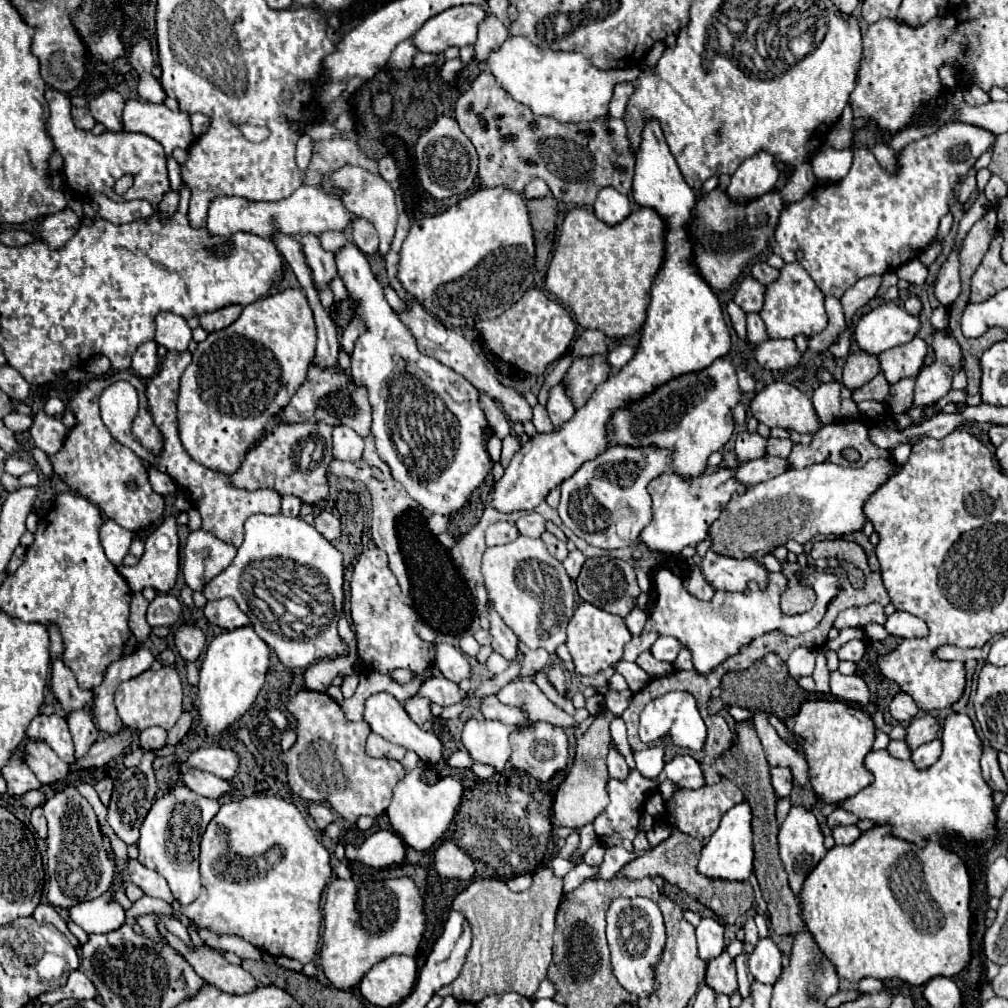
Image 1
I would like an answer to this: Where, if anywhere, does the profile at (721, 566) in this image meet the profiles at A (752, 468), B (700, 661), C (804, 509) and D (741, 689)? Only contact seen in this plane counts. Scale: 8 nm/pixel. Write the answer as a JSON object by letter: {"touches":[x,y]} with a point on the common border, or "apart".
{"A":"apart","B":{"touches":[746,585]},"C":{"touches":[733,557]},"D":"apart"}

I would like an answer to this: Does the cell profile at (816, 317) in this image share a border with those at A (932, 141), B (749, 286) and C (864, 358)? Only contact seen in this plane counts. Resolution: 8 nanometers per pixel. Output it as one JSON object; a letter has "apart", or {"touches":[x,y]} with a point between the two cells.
{"A":{"touches":[811,277]},"B":{"touches":[763,300]},"C":"apart"}

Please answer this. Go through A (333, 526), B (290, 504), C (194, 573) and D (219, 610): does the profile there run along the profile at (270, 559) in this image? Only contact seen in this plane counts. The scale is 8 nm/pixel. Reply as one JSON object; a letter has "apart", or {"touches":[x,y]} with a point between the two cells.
{"A":{"touches":[323,536]},"B":{"touches":[288,515]},"C":{"touches":[221,571]},"D":{"touches":[236,603]}}

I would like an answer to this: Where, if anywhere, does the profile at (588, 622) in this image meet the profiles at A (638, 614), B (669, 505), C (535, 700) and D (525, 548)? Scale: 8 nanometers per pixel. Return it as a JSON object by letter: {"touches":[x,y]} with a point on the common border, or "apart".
{"A":{"touches":[627,627]},"B":"apart","C":"apart","D":{"touches":[569,621]}}

